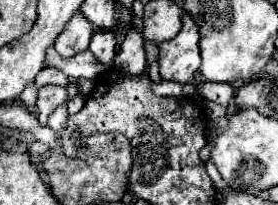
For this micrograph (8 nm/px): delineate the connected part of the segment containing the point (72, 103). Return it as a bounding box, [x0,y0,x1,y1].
[37,85,85,125]

